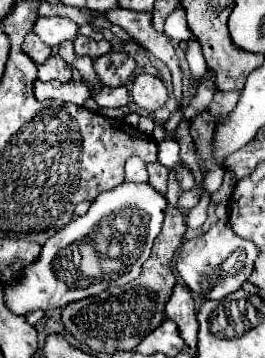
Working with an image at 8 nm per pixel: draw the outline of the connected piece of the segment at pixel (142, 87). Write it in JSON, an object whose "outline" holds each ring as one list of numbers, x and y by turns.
{"outline":[[138,75,130,89,130,99,134,101,134,105,148,111,162,107,166,103,166,97,168,93,164,83,154,75]]}

